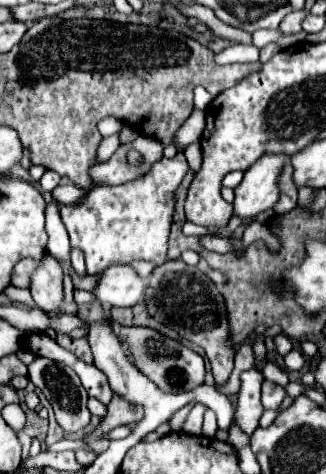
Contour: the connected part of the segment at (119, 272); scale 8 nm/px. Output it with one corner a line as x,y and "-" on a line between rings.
108,267
94,289
94,295
104,307
132,307
144,301
144,279
130,267

